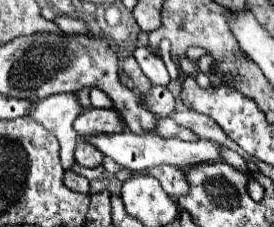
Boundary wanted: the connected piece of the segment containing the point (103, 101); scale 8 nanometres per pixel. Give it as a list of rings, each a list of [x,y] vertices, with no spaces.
[[[99,87],[91,89],[91,105],[93,107],[111,107],[113,101],[109,99],[109,95],[105,95],[105,91],[101,91]]]

